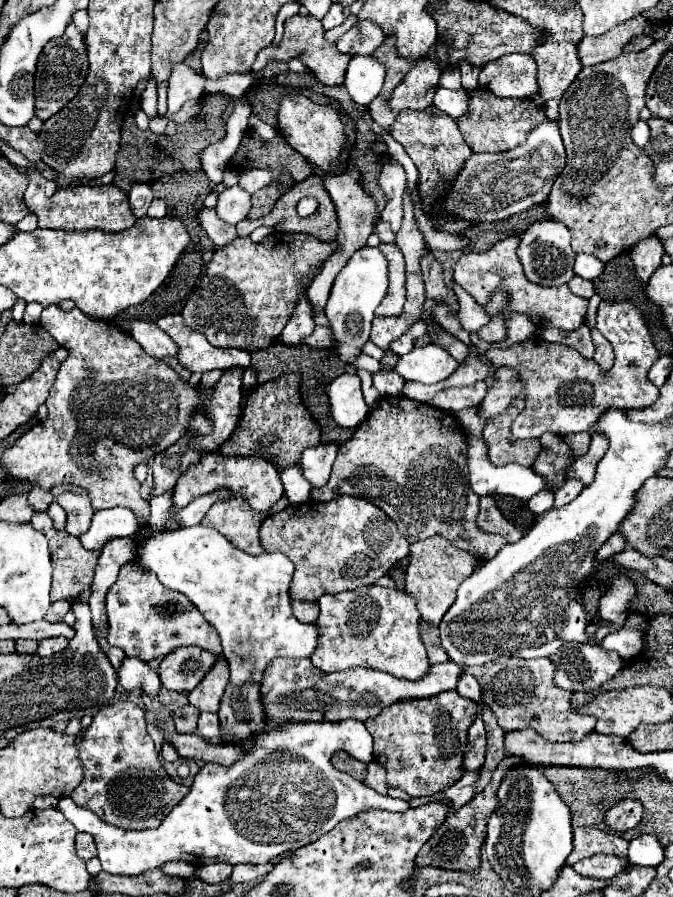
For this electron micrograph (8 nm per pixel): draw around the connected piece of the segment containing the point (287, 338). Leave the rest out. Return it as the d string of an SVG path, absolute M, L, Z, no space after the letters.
M301 288L301 298L297 300L297 308L291 320L287 322L287 326L283 328L283 334L279 336L279 340L287 346L299 346L313 332L313 328L315 328L313 310L311 310L311 304L307 302L305 288Z

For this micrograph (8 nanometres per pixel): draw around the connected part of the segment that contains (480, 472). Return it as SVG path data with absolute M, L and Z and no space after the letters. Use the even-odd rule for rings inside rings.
M465 434L467 442L467 462L471 474L471 488L479 496L489 494L505 494L521 500L529 500L541 490L541 476L537 476L532 468L513 463L512 470L503 470L491 464L489 456L483 454L487 450L485 442L473 434Z

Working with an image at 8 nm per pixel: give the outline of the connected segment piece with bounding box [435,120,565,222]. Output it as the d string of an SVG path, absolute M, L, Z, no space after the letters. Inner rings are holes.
M545 120L531 130L531 134L527 136L527 142L521 144L519 148L513 148L509 152L499 152L499 154L471 154L471 158L465 162L461 174L457 176L453 188L449 190L445 200L439 202L439 206L435 206L435 210L453 212L457 218L463 218L469 222L505 220L517 212L529 210L529 208L545 202L545 198L549 196L549 190L551 190L555 178L561 174L563 166L565 166L565 148L563 148L563 140L559 134L559 124L557 124L557 120Z

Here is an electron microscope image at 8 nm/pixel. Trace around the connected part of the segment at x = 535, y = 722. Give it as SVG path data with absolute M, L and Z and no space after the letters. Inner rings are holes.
M511 656L505 660L489 662L479 676L479 686L481 704L493 710L499 726L505 732L533 728L549 742L567 742L581 740L595 728L595 720L591 716L571 712L571 692L553 684L553 662L549 658L525 660Z

